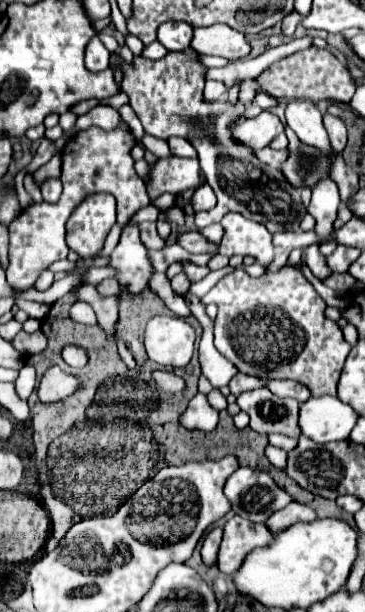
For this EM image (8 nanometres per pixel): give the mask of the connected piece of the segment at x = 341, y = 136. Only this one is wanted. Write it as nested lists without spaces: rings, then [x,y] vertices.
[[[324,114],[324,126],[328,130],[330,148],[334,148],[334,152],[342,154],[342,150],[346,148],[346,126],[344,126],[344,122],[332,114]]]

